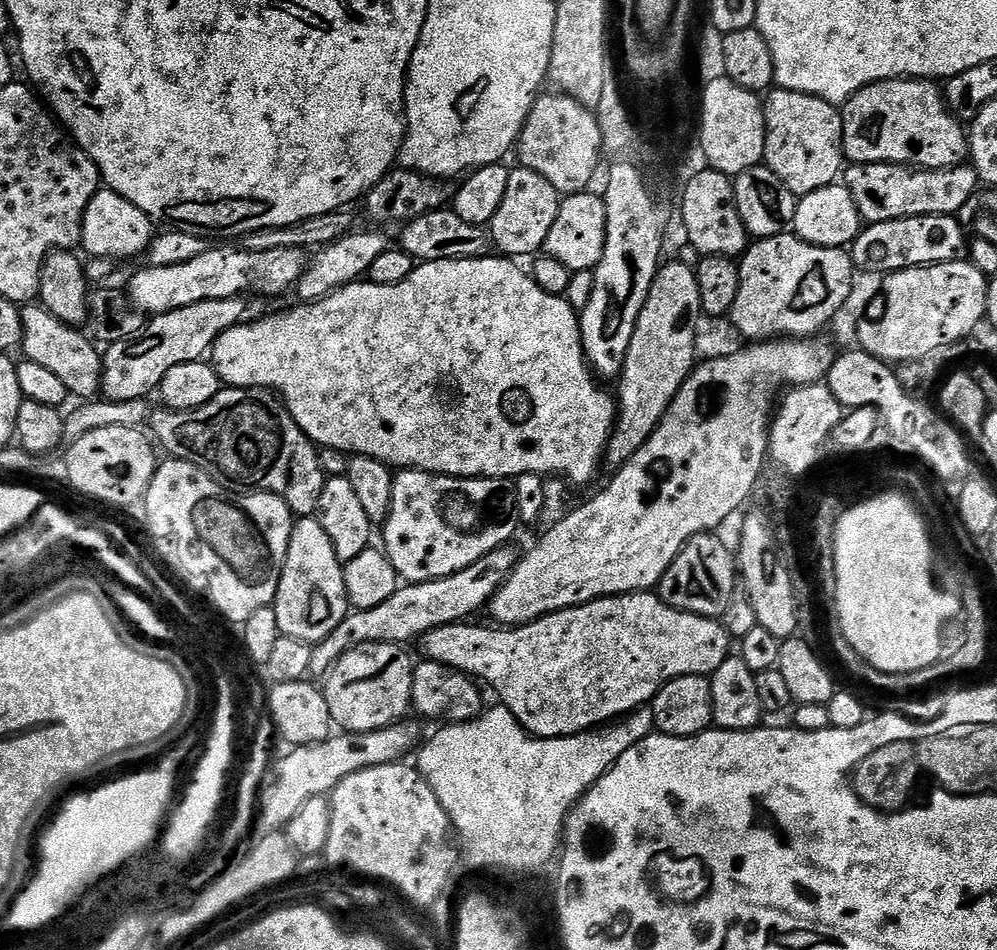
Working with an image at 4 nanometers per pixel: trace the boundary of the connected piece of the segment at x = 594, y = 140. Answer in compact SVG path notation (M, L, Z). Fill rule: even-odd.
M544 95L536 97L536 105L530 110L524 128L520 132L520 138L516 141L514 156L520 159L517 160L519 167L529 168L542 174L542 178L546 178L546 182L550 182L550 186L554 186L554 190L558 190L561 197L587 192L593 187L592 179L596 176L596 167L599 166L603 153L602 130L596 121L595 111L584 107L572 96Z

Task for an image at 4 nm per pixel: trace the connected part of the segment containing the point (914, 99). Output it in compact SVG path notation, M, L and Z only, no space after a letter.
M879 80L855 92L843 105L844 154L853 164L903 164L916 170L958 168L965 163L968 134L948 108L939 83Z

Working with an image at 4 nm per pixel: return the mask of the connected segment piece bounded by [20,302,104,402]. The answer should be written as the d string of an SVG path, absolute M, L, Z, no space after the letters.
M36 302L27 305L21 311L20 317L24 331L22 352L26 359L38 362L38 366L50 370L65 384L68 393L73 397L81 396L81 401L88 402L92 400L91 396L101 395L100 383L104 377L102 352L87 335L84 337L80 333L83 331L79 327L63 324L57 316L50 314Z

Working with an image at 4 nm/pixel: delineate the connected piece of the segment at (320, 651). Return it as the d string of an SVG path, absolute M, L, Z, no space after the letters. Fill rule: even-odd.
M505 546L492 550L478 562L466 566L466 570L450 574L446 578L427 580L421 584L405 583L397 588L386 602L374 606L374 610L349 611L343 622L325 639L312 645L310 654L310 673L313 677L327 677L328 672L338 662L342 654L363 644L398 644L407 645L407 640L419 641L430 630L443 624L459 624L467 621L480 607L491 601L493 594L498 591L510 578L520 561L521 549Z

